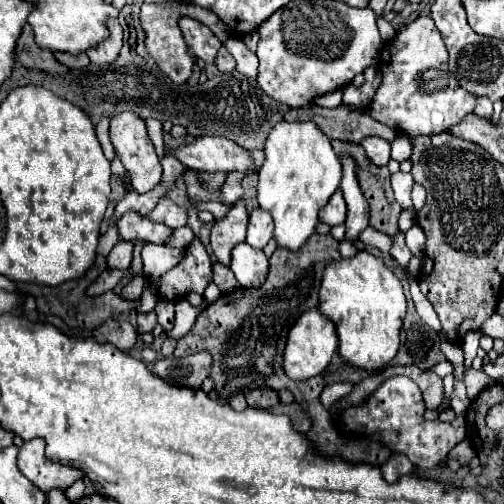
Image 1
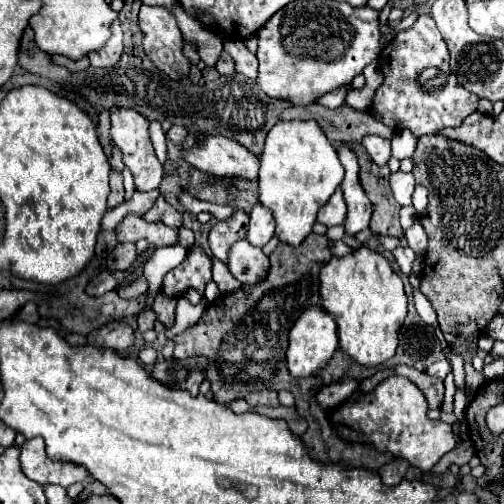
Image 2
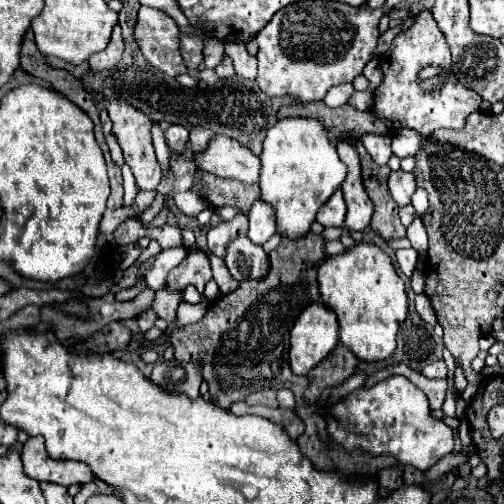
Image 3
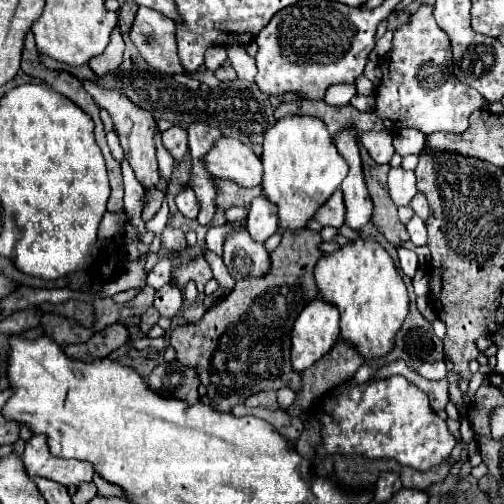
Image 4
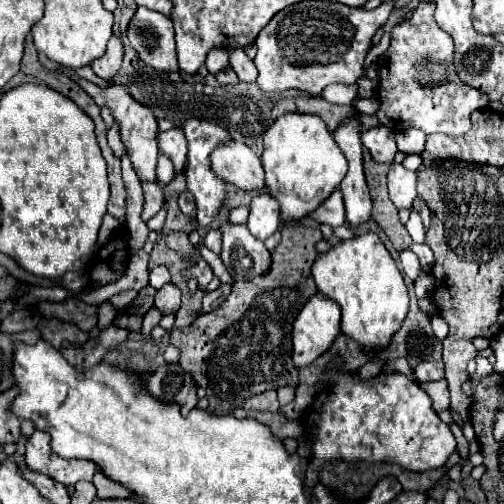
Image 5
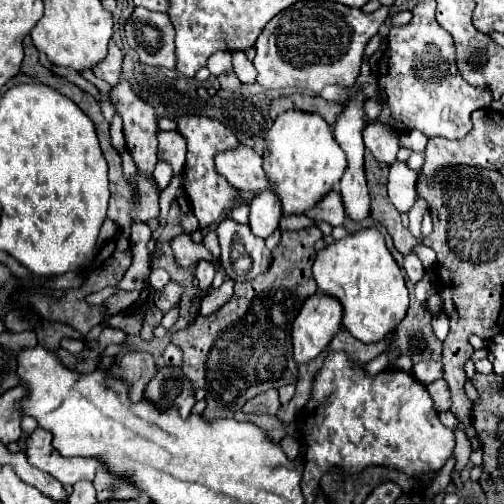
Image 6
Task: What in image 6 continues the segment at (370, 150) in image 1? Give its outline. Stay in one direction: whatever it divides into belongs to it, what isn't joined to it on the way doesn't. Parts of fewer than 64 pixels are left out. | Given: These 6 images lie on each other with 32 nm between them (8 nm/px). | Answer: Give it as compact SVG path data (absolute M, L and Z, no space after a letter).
M374 122L374 124L368 124L364 128L362 136L364 136L366 148L374 154L376 160L386 162L386 164L396 162L396 154L402 148L400 146L400 134L396 130L388 128L382 122Z

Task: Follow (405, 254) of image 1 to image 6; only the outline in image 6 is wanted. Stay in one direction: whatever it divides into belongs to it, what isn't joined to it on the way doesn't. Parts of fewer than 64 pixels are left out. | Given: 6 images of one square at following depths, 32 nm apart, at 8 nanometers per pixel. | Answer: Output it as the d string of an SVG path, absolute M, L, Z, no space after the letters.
M410 254L410 256L404 258L404 270L406 270L408 278L410 278L414 284L420 282L422 276L424 276L424 266L422 266L422 262L418 260L416 254Z

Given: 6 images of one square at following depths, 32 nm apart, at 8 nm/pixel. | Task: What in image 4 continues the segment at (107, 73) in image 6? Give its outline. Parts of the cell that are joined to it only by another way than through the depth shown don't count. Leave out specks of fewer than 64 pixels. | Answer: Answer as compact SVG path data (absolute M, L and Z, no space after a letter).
M118 30L112 32L112 38L110 38L110 44L108 48L90 60L90 68L94 70L96 76L106 76L106 74L112 74L118 70L118 66L122 64L122 52L124 52L124 42L122 42L122 36Z

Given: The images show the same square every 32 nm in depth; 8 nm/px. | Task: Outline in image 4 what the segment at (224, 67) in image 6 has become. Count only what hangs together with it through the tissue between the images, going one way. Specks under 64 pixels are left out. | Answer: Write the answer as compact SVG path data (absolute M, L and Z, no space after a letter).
M212 46L212 48L208 48L208 52L206 52L206 68L208 70L212 70L212 72L216 72L224 62L226 62L226 48L224 46Z

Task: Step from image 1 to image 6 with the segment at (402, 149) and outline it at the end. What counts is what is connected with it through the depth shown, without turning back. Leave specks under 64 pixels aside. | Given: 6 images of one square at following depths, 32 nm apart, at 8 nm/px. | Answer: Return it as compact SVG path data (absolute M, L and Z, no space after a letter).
M418 130L402 132L402 146L408 146L416 152L422 152L426 148L426 144L428 144L428 138L422 132L418 132Z

